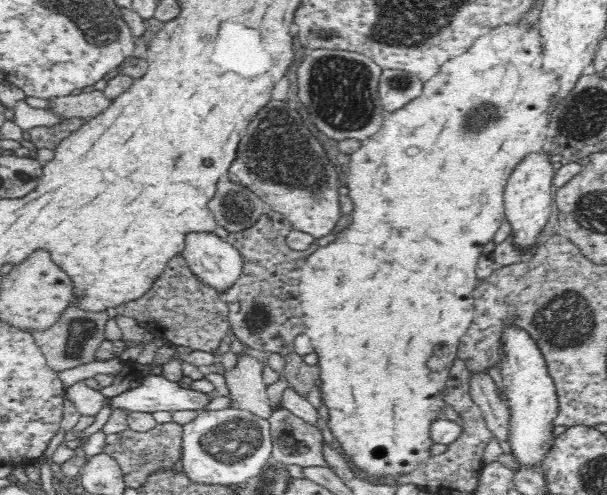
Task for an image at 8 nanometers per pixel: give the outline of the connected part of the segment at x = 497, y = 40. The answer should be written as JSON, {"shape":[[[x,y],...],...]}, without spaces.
{"shape":[[[519,18],[517,22],[513,24],[501,24],[501,26],[495,26],[495,28],[489,28],[484,34],[481,34],[479,38],[473,40],[473,45],[466,50],[464,54],[459,54],[455,56],[452,60],[449,60],[447,63],[444,63],[439,72],[435,74],[430,80],[422,82],[422,94],[409,100],[406,106],[399,108],[397,111],[386,114],[385,123],[382,125],[382,128],[379,128],[375,134],[371,134],[369,138],[360,142],[360,147],[353,153],[350,154],[350,160],[348,163],[349,173],[347,176],[347,185],[345,186],[349,189],[349,194],[347,195],[353,204],[353,209],[349,213],[349,224],[345,226],[336,236],[335,240],[331,243],[328,243],[325,246],[317,247],[317,250],[311,255],[307,256],[307,260],[304,260],[302,272],[300,273],[300,282],[299,282],[299,292],[300,292],[300,306],[301,310],[306,316],[305,321],[305,333],[307,336],[311,337],[313,350],[317,353],[318,356],[318,367],[320,368],[320,378],[321,383],[319,384],[320,396],[324,400],[325,406],[329,408],[329,428],[337,442],[339,442],[340,453],[344,454],[347,459],[351,462],[354,468],[359,468],[362,476],[368,476],[369,479],[373,478],[389,478],[389,476],[397,476],[401,472],[409,472],[409,470],[415,470],[423,464],[423,460],[430,458],[431,454],[429,453],[429,446],[433,444],[431,437],[429,437],[429,426],[433,420],[441,419],[441,408],[445,406],[446,402],[444,397],[439,393],[443,388],[446,387],[447,378],[449,378],[449,372],[458,354],[458,344],[462,336],[467,333],[467,330],[471,327],[471,324],[474,322],[475,318],[475,305],[473,302],[473,291],[479,283],[479,279],[476,275],[476,268],[478,264],[478,258],[483,255],[483,246],[489,241],[493,240],[493,236],[504,219],[504,188],[509,182],[511,173],[515,170],[515,167],[523,160],[524,156],[528,154],[539,152],[544,150],[544,144],[548,138],[548,126],[549,119],[554,105],[552,100],[559,96],[559,75],[545,71],[543,68],[543,46],[545,46],[544,38],[541,36],[538,27],[538,20],[534,24],[525,23],[524,18]]]}

